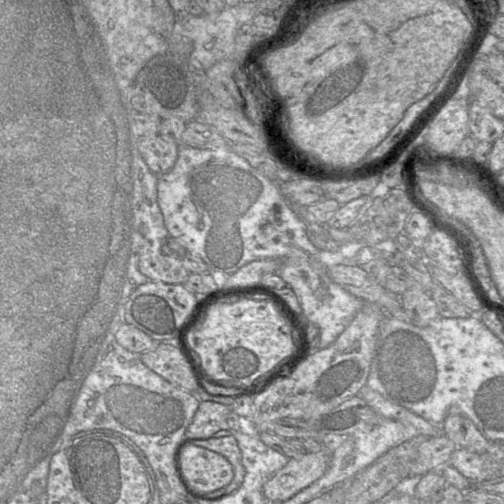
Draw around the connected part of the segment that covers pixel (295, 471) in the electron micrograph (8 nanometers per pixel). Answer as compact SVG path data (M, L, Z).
M306 453L288 463L264 484L264 496L272 502L284 502L323 476L330 463L325 453Z

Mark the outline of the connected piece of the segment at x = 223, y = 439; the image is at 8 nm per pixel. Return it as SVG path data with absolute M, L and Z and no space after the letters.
M221 436L209 439L186 440L193 445L203 447L209 451L224 456L232 465L234 478L232 482L221 489L205 494L206 499L214 500L236 491L242 484L245 470L241 462L241 451L237 440L233 436Z

